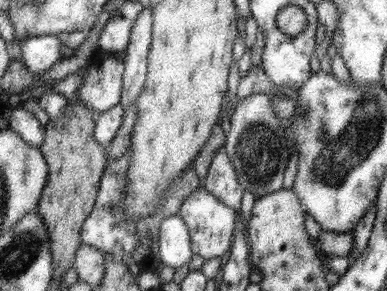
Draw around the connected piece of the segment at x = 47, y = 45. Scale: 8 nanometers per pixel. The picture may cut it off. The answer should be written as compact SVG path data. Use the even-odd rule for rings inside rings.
M54 35L28 38L20 46L22 62L35 77L44 79L43 74L60 61L60 48L62 46L65 44Z

